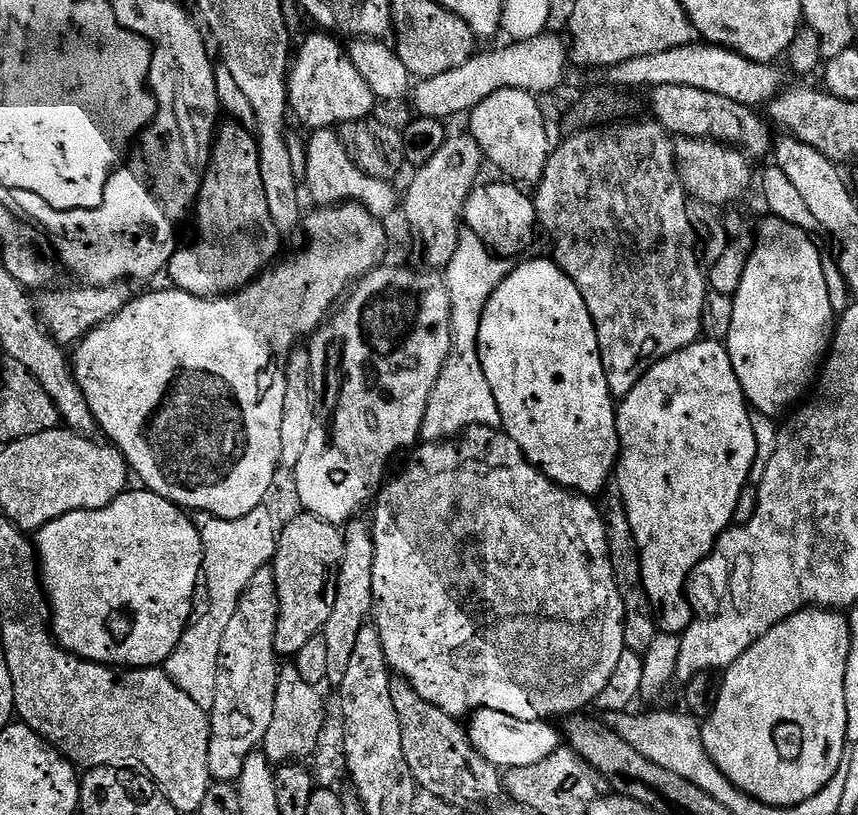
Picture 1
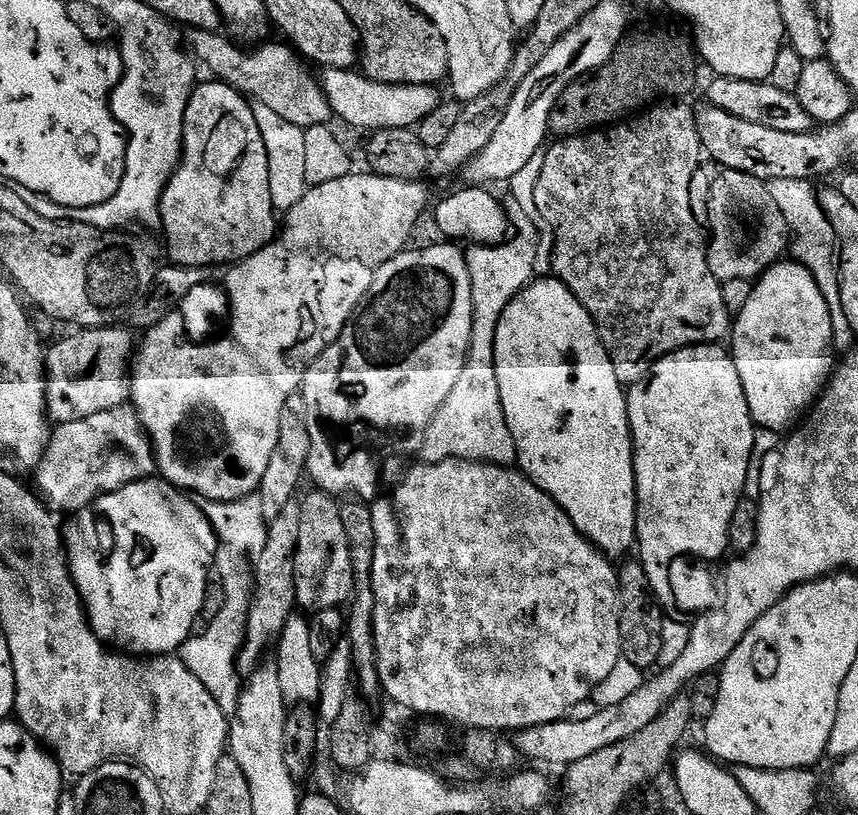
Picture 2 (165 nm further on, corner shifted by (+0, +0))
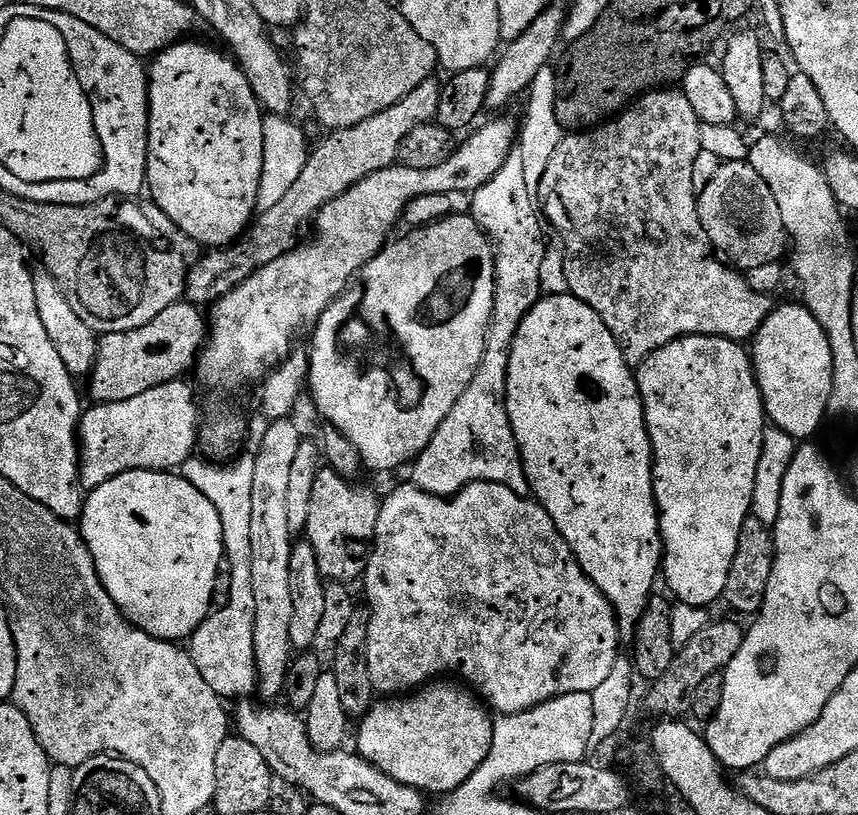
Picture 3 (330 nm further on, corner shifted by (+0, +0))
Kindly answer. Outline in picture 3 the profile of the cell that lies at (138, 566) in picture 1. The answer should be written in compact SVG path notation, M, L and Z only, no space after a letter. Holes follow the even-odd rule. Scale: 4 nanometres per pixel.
M175 471L127 472L110 478L110 482L87 493L78 531L94 558L102 586L134 627L159 640L184 642L208 619L213 611L215 579L222 571L220 563L226 560L222 518L210 506L210 498L202 495L183 475Z

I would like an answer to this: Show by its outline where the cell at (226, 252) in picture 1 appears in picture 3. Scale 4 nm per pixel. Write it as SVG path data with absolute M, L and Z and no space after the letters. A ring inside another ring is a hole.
M185 38L178 44L172 44L164 49L151 61L148 68L148 179L147 191L152 191L151 203L156 204L194 243L208 250L226 248L237 243L247 233L254 217L257 215L256 199L258 186L262 178L262 162L264 161L264 122L265 113L256 100L254 90L250 90L250 82L240 65L227 51L219 52L208 44L195 44L195 39Z

